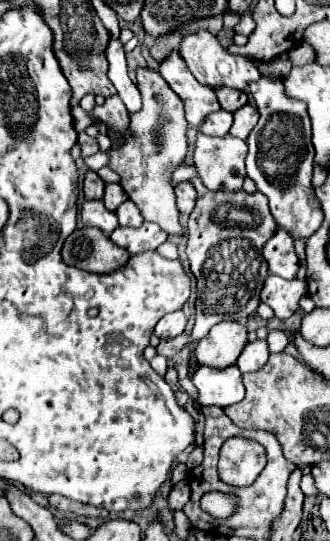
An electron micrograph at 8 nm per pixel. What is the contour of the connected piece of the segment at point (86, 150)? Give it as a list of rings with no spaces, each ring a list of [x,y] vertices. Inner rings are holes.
[[[79,132],[79,140],[77,140],[77,144],[81,146],[83,156],[91,156],[91,154],[95,154],[95,152],[99,150],[97,140],[95,140],[95,138],[91,138],[91,136],[87,136],[85,132]]]

